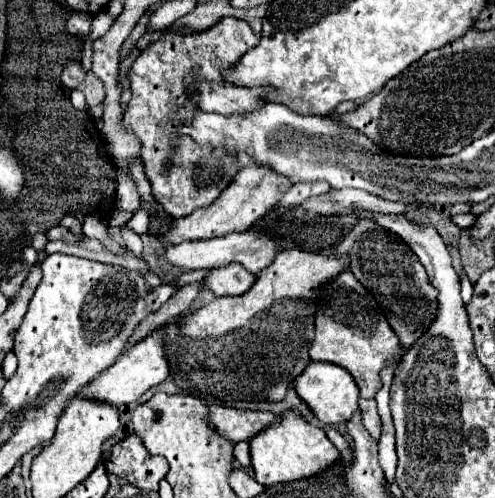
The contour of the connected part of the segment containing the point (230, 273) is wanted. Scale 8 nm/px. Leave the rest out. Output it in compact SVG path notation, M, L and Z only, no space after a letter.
M224 266L218 270L212 270L206 278L206 288L210 288L216 296L240 296L252 288L256 282L256 276L248 272L244 266Z

